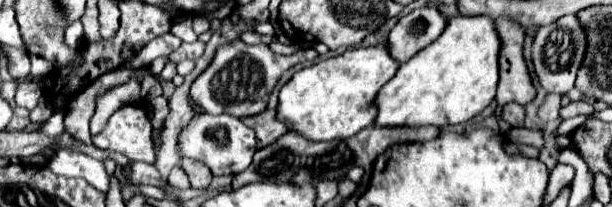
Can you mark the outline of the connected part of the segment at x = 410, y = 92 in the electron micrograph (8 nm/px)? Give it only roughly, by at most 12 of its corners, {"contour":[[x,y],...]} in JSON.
{"contour":[[453,17],[377,95],[377,125],[455,125],[499,81],[491,17]]}

